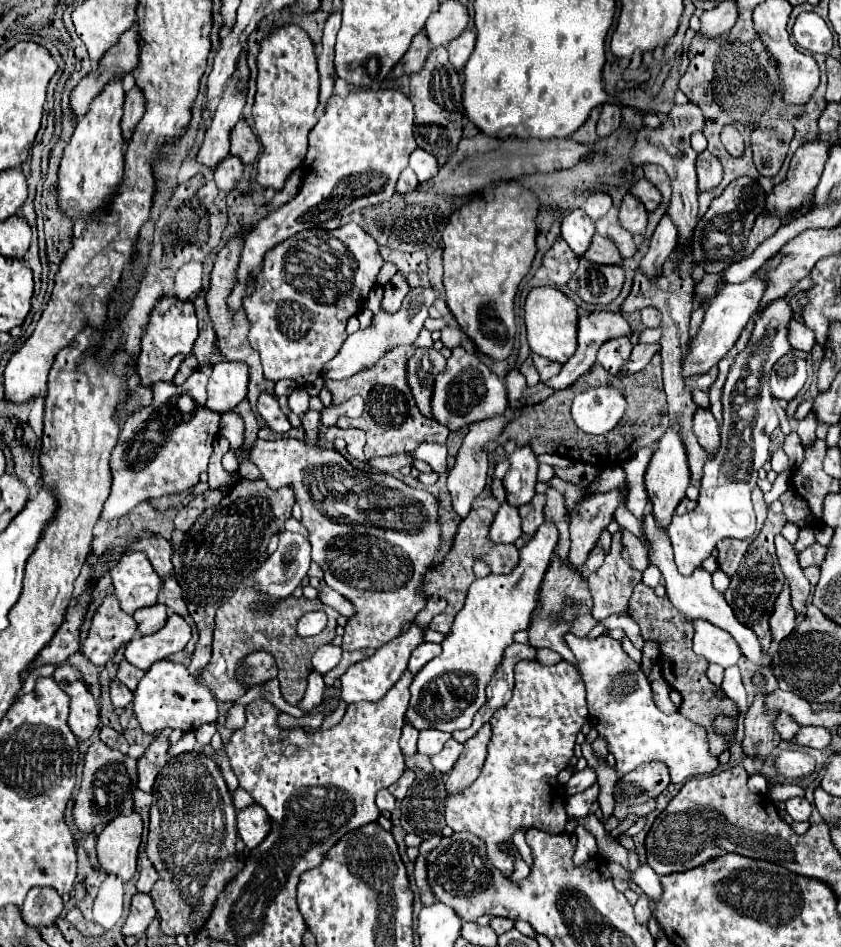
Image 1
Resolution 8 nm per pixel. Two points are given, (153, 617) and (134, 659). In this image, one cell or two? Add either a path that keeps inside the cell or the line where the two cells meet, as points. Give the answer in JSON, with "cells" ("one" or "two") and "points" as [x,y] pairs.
{"cells":"two","points":[[138,635],[151,635],[163,629],[170,613]]}

